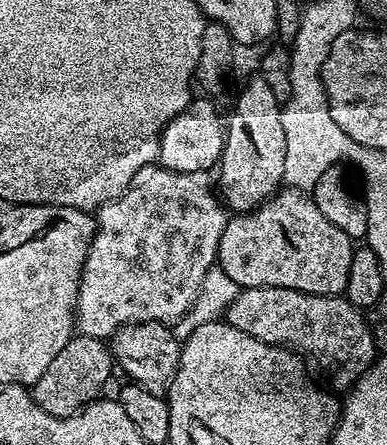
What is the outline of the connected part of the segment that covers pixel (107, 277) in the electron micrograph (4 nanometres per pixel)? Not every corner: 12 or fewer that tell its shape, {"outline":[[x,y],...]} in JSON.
{"outline":[[152,164],[95,214],[75,324],[174,324],[228,215]]}

